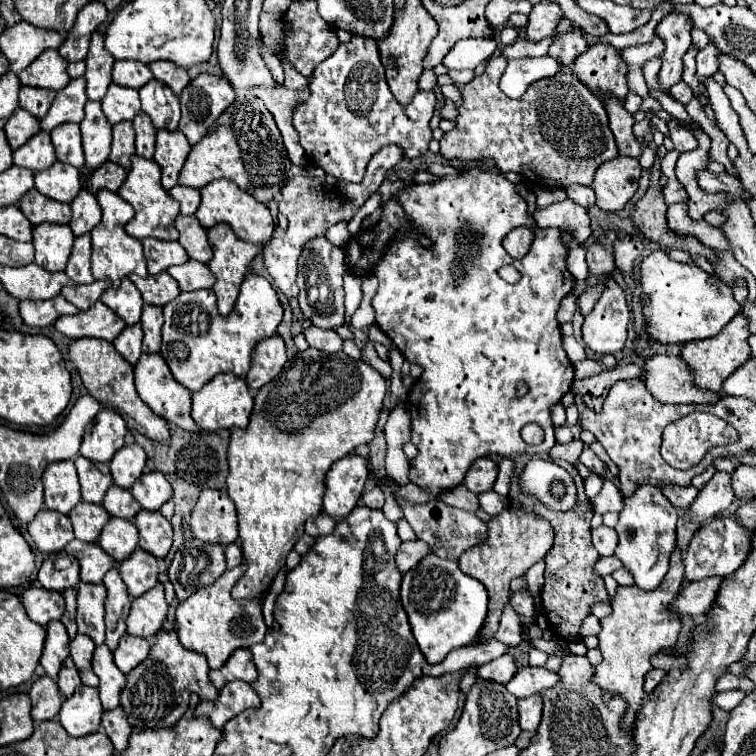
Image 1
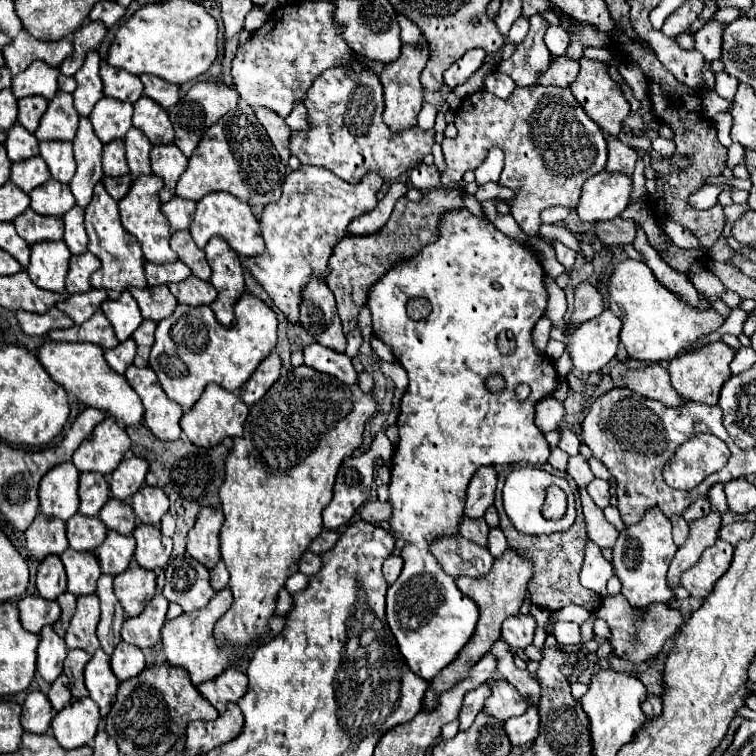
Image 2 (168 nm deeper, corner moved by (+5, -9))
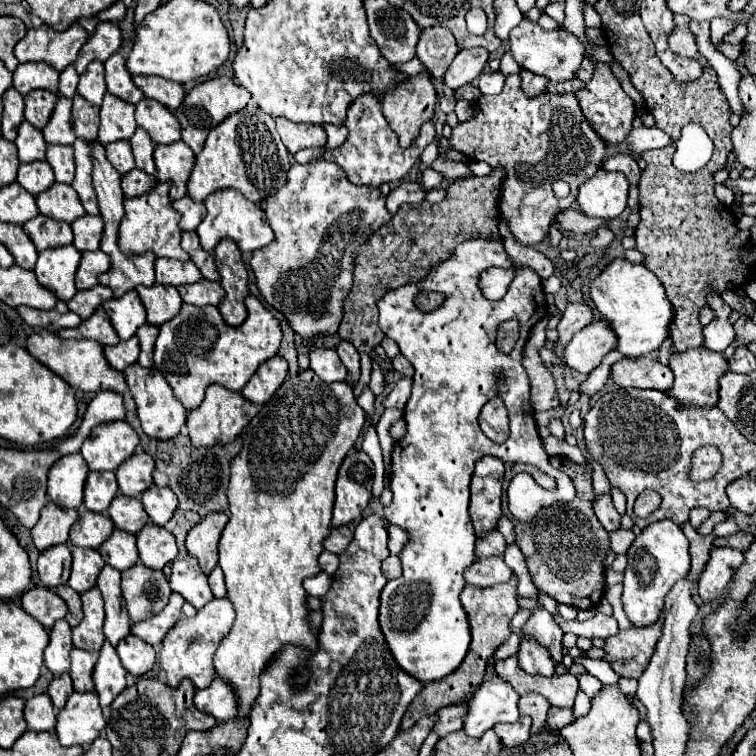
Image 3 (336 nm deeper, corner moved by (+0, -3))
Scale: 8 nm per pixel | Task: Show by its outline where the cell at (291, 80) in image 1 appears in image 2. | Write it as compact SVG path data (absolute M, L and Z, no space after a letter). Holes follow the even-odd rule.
M301 101L295 103L293 111L285 117L285 123L287 123L293 131L301 131L301 129L309 127L309 125L307 125L307 111L305 111L305 105L303 105Z

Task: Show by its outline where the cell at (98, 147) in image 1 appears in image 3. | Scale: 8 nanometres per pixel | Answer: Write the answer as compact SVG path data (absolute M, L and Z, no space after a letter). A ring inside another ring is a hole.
M76 139L74 155L76 155L76 177L72 181L72 187L76 189L84 209L88 215L100 215L98 211L98 201L96 201L96 191L92 187L92 161L90 161L90 145L88 141Z

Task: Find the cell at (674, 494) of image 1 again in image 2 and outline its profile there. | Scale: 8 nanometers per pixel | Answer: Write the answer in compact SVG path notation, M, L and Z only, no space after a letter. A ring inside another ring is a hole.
M673 515L671 523L673 523L673 539L675 539L675 545L681 545L685 541L685 535L687 535L687 521L681 515Z

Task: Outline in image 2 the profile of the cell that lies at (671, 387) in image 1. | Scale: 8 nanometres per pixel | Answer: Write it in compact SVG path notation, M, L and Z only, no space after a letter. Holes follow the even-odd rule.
M653 363L649 367L641 367L641 369L629 369L623 375L625 387L629 387L631 391L659 401L667 407L683 407L687 401L673 389L671 385L671 375L667 371L665 365L661 363Z

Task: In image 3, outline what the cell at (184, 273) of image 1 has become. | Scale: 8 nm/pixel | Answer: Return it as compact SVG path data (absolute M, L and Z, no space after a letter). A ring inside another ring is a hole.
M202 279L202 281L194 283L194 285L180 285L178 291L180 291L180 297L182 297L184 303L196 305L196 307L220 305L220 301L226 295L226 291L222 289L220 283L210 283L206 279Z

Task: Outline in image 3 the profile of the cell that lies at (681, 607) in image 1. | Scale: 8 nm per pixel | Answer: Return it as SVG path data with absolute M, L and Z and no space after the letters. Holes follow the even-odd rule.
M662 617L646 627L646 629L626 629L614 637L608 637L604 643L604 659L620 677L634 677L638 679L650 657L654 655L656 643L662 635Z

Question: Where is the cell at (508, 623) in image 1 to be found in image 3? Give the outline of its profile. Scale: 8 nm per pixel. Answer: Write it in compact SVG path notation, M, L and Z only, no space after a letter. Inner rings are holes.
M526 695L520 697L520 713L528 715L532 719L532 735L542 735L548 733L548 725L546 725L546 717L548 717L548 701L542 695Z

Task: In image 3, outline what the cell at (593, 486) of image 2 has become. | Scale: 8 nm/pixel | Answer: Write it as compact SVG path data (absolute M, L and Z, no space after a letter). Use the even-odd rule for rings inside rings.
M600 495L600 497L596 497L596 501L594 501L594 511L596 511L596 515L598 515L602 527L604 527L608 533L612 533L612 531L616 531L616 529L620 527L620 515L618 515L618 511L616 511L614 505L612 505L610 495Z

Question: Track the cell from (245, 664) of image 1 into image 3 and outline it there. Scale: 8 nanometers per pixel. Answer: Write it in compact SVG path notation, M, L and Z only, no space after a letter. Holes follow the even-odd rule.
M218 677L210 683L210 687L196 691L194 705L198 711L212 715L218 723L224 723L238 715L234 689L230 689L230 685L226 685L224 681L218 681Z

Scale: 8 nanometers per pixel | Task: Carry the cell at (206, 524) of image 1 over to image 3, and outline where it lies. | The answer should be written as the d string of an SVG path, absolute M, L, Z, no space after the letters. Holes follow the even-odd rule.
M210 513L186 537L186 549L198 559L200 569L208 575L218 565L218 539L228 523L226 513Z

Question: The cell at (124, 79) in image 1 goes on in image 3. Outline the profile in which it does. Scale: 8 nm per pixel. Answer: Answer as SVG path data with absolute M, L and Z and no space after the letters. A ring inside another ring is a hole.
M114 53L106 63L106 85L108 91L120 97L126 103L136 105L142 99L142 93L134 89L134 81L130 81L130 71L126 69L126 59L120 53Z

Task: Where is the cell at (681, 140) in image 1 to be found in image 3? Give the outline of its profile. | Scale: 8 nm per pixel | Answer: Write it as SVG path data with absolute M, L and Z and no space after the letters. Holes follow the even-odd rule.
M640 127L632 129L632 133L626 137L626 147L630 155L642 155L650 149L662 149L670 143L670 137L662 133L658 127Z

